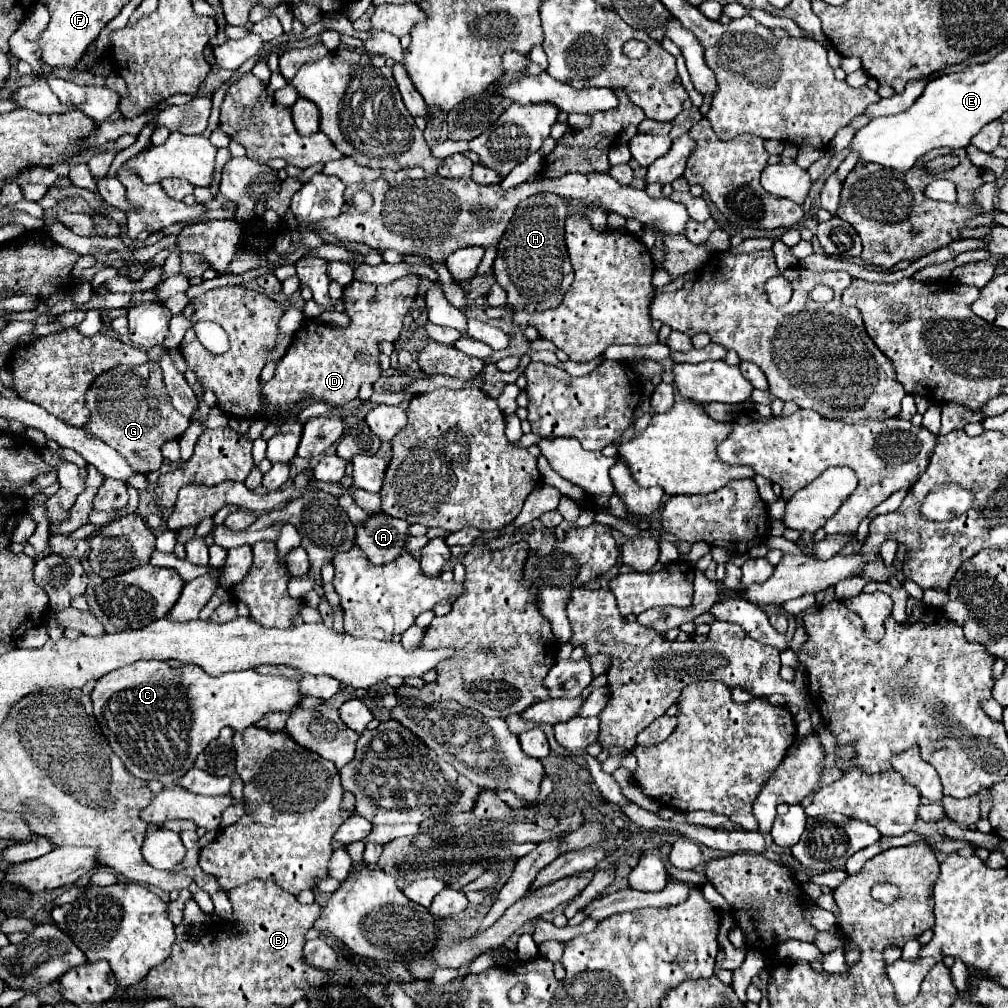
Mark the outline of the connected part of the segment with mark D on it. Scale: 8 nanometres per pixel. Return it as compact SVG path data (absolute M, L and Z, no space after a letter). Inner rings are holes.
M406 275L402 279L396 279L390 285L372 285L372 283L360 283L352 281L348 287L344 287L344 301L346 301L346 315L352 319L352 325L348 329L322 325L314 319L304 319L302 327L296 331L294 341L286 355L278 361L276 373L268 383L262 383L264 397L270 407L278 409L284 405L296 405L306 397L322 399L328 405L344 405L358 397L358 389L362 383L374 383L380 377L378 367L378 341L396 341L400 337L400 331L404 327L404 317L408 315L412 301L418 293L418 277ZM356 353L366 353L366 357L356 359Z

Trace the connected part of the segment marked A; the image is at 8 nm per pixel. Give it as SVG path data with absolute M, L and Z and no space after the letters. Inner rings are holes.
M378 513L362 527L356 527L356 543L374 565L390 563L404 553L406 539L410 537L408 527L402 519Z

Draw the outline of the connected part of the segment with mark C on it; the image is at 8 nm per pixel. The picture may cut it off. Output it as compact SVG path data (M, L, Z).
M136 661L128 667L116 669L104 675L92 691L98 725L102 727L102 733L106 735L114 753L124 761L126 769L138 779L156 779L164 785L178 783L180 777L194 765L196 755L202 753L206 745L218 737L222 727L242 731L260 721L266 713L290 713L292 709L300 707L302 699L300 679L296 677L258 675L253 669L210 677L196 665L170 667L162 665L160 661Z

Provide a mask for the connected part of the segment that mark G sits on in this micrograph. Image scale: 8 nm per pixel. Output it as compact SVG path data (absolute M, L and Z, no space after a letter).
M146 361L136 367L122 365L98 375L86 391L86 409L90 411L90 419L84 429L116 449L136 471L142 471L144 475L160 469L162 445L170 439L178 439L190 425L190 419L172 407L162 381L162 369L156 361Z

